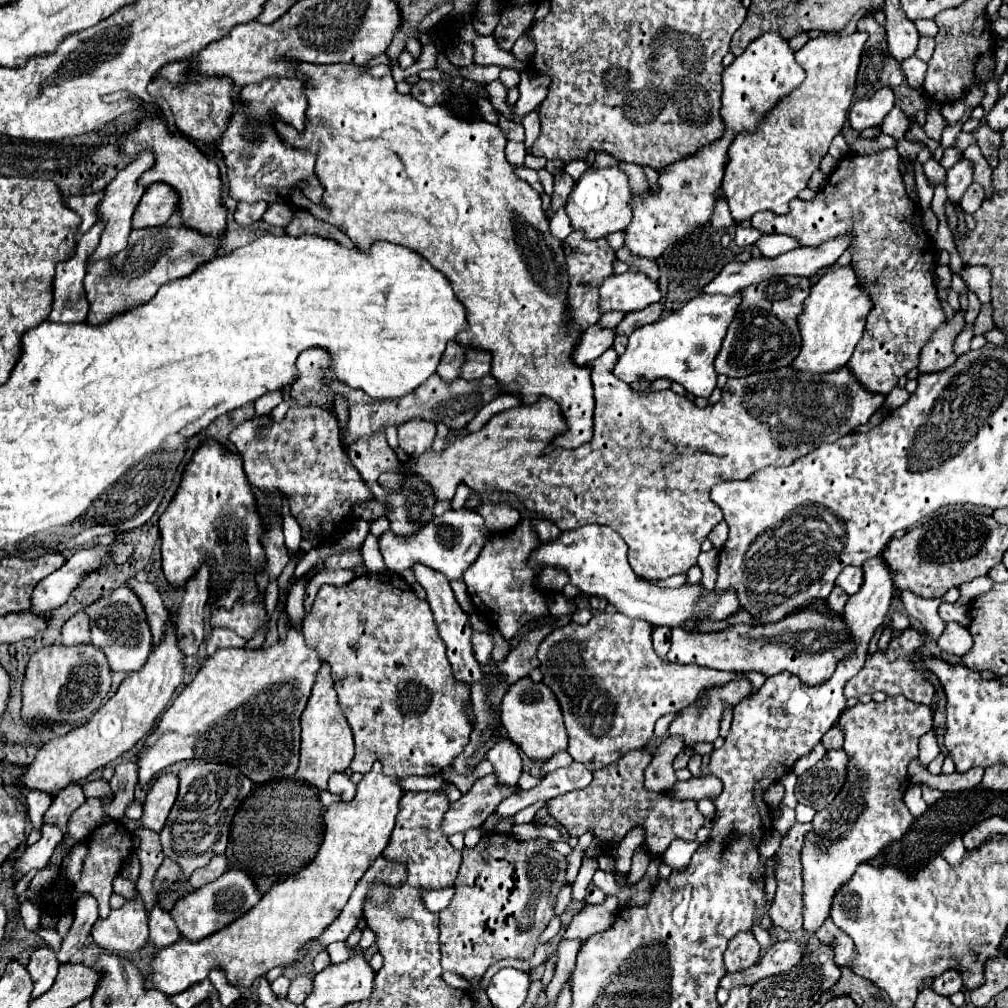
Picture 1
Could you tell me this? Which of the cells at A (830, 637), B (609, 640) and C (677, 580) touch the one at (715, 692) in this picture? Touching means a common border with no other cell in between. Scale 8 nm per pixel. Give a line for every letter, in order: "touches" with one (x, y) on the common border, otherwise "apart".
A: touches (740, 670)
B: touches (706, 688)
C: apart

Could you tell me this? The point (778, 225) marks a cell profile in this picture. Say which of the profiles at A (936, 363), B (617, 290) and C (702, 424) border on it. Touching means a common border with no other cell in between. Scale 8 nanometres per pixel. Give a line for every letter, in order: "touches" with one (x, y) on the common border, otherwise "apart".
A: touches (927, 342)
B: apart
C: touches (861, 386)

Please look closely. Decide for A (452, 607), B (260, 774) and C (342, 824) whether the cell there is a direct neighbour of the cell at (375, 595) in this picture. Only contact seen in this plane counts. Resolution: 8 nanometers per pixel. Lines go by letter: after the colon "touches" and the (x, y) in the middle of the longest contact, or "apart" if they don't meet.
A: touches (445, 645)
B: touches (310, 647)
C: touches (383, 769)

